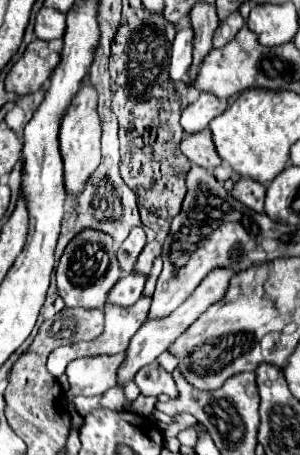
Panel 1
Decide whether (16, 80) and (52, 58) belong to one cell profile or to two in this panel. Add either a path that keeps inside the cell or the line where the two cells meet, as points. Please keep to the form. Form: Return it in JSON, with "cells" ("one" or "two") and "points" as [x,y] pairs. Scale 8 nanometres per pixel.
{"cells":"one","points":[[18,82],[31,68]]}

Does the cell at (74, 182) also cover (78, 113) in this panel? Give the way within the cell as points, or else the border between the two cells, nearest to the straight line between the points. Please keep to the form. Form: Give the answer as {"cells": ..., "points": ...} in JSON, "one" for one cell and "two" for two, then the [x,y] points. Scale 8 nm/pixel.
{"cells":"one","points":[[85,137]]}

